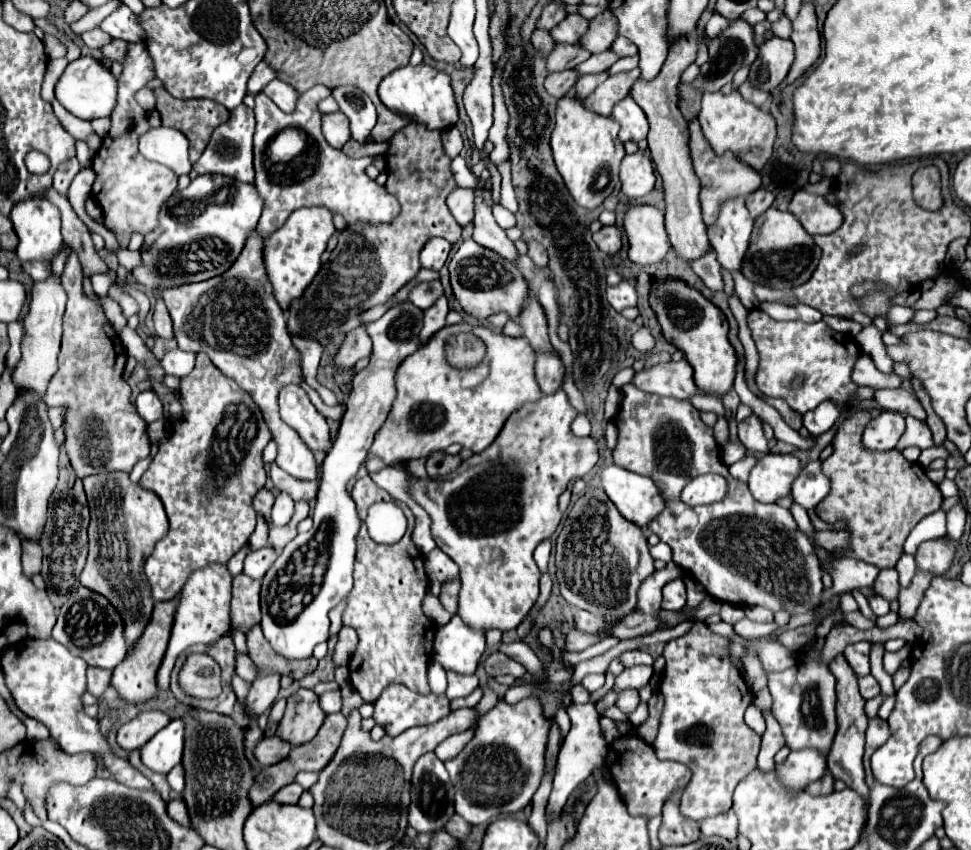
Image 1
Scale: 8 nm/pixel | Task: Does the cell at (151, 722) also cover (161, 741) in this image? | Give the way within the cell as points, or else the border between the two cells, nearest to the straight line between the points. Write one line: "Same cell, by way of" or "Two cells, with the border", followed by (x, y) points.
Two cells, with the border (139, 749), (142, 749), (142, 746), (156, 732), (165, 728), (171, 720)

